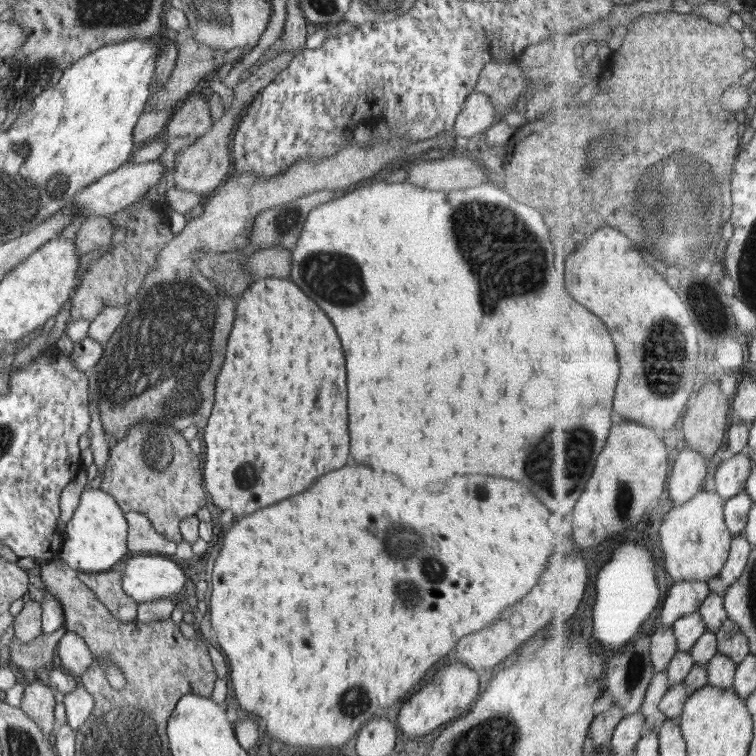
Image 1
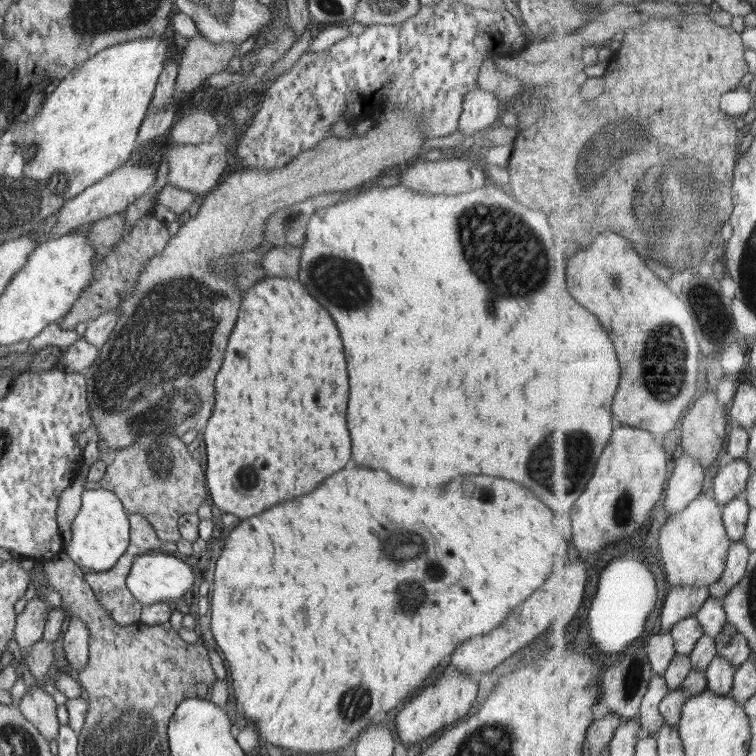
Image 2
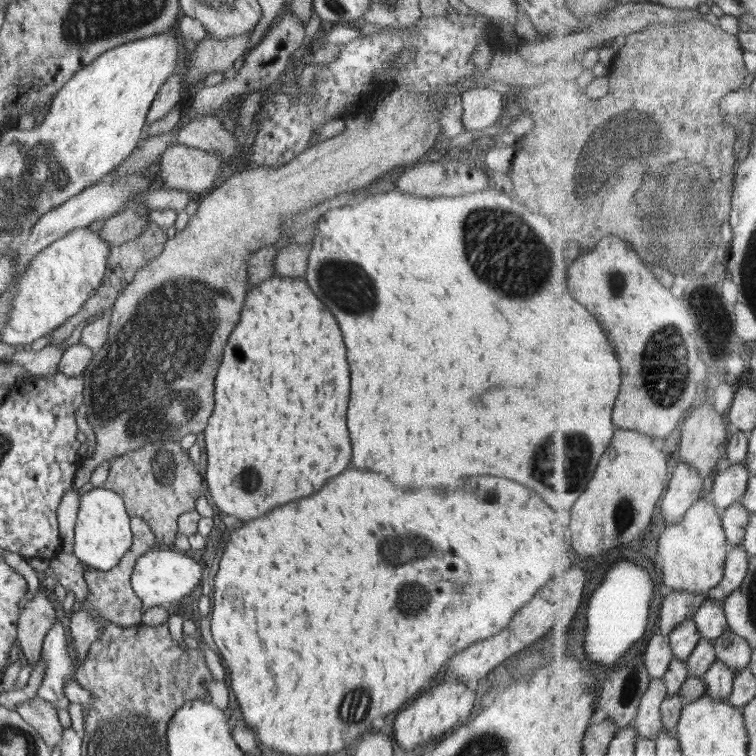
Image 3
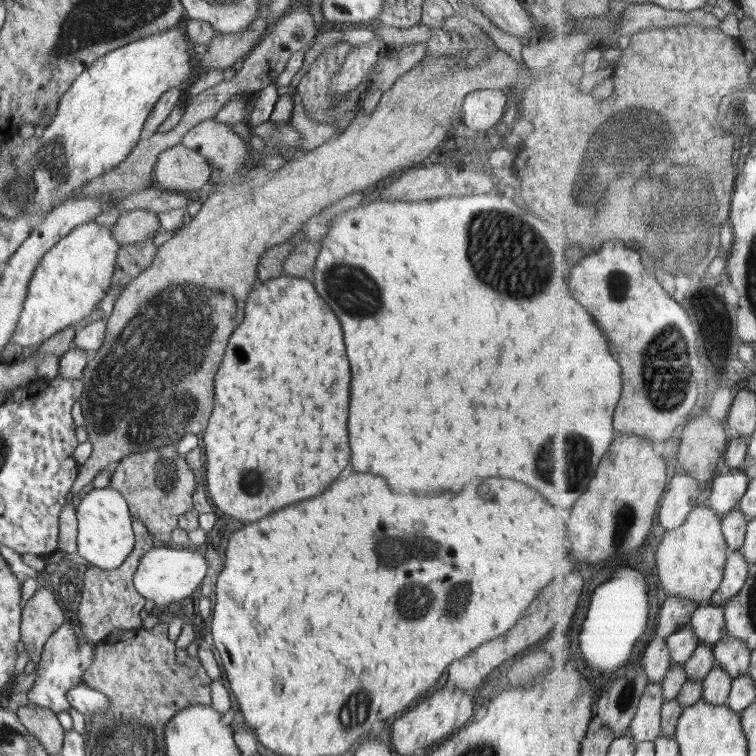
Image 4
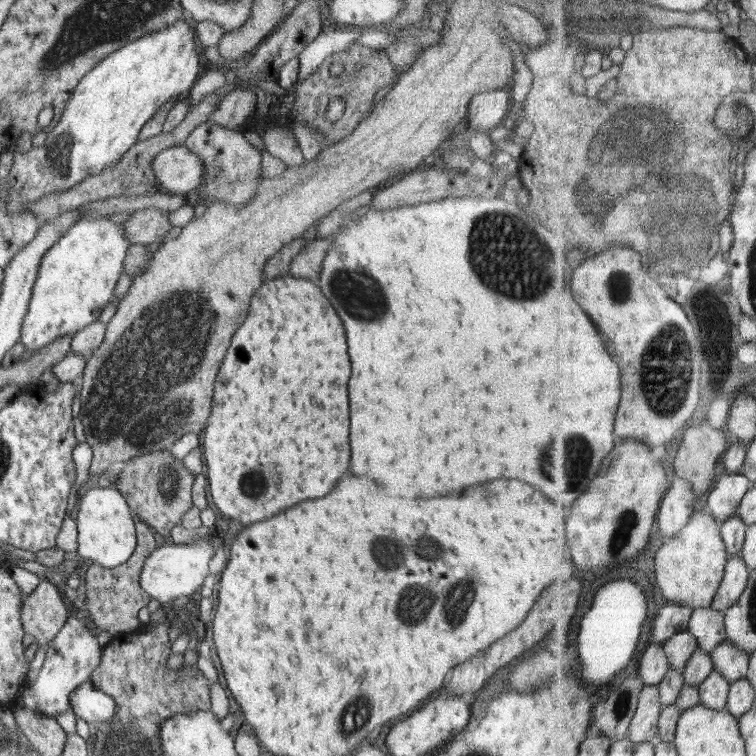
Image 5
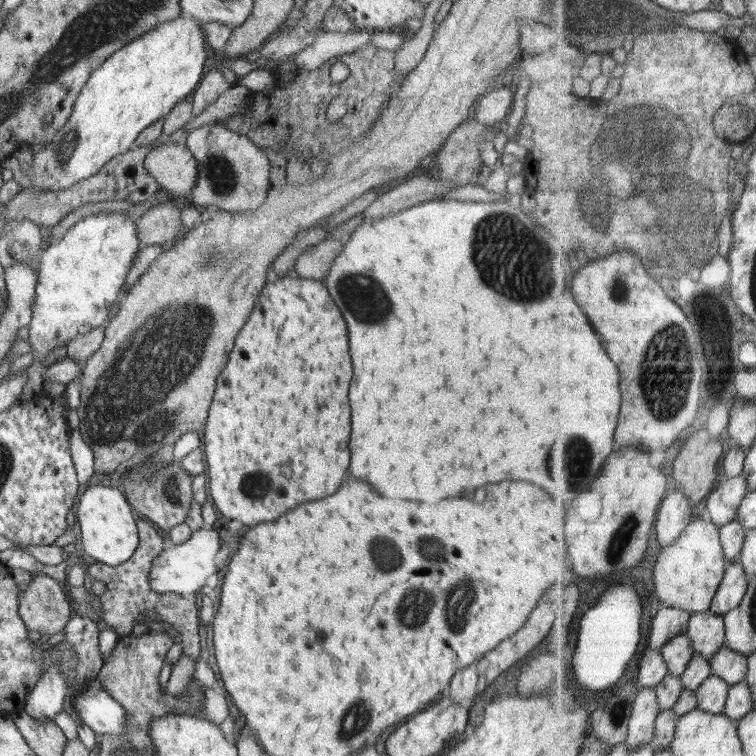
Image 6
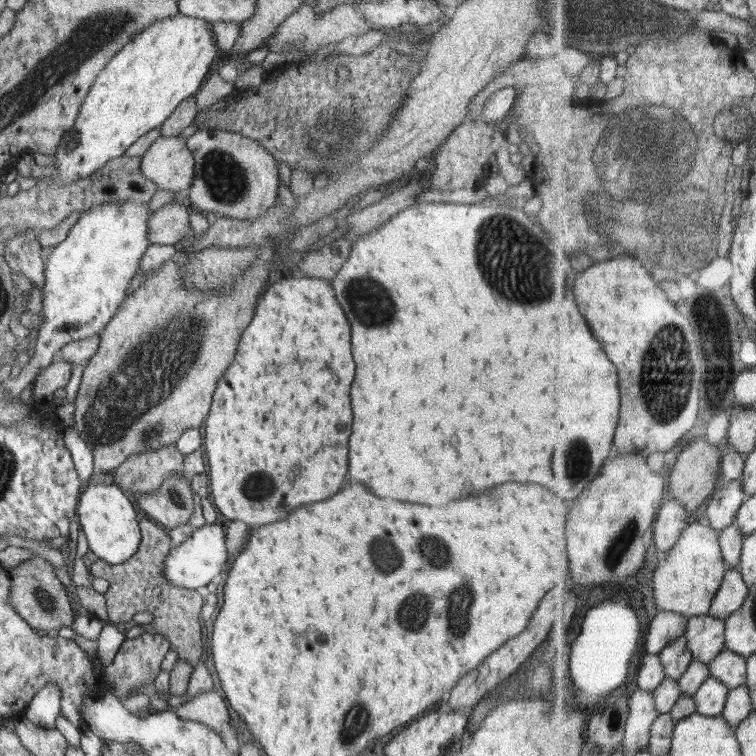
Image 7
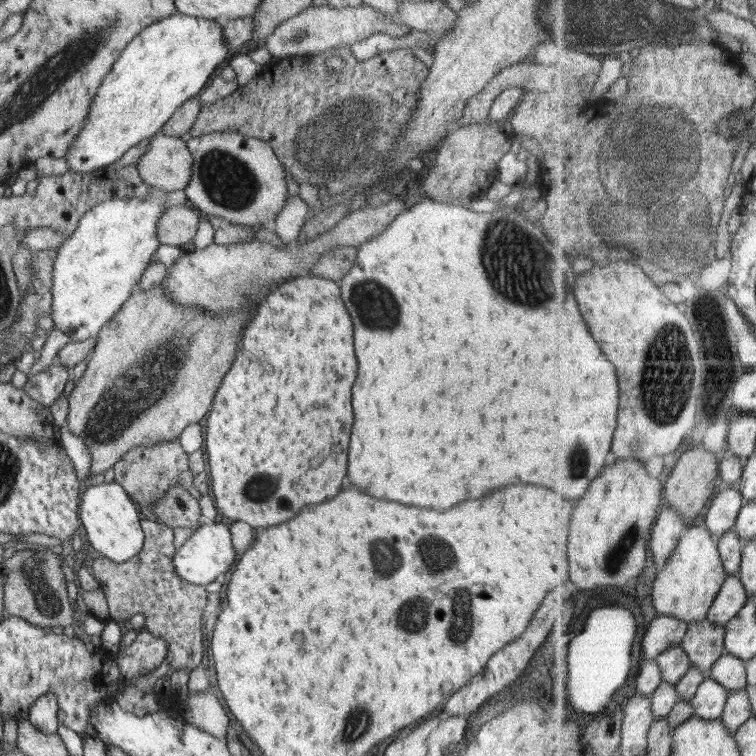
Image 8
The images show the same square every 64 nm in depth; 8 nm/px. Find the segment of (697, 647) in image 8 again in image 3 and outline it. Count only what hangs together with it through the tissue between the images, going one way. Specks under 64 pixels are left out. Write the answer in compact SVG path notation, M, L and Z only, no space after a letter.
M716 599L708 600L699 608L695 621L705 637L717 639L731 630L729 616L723 602Z

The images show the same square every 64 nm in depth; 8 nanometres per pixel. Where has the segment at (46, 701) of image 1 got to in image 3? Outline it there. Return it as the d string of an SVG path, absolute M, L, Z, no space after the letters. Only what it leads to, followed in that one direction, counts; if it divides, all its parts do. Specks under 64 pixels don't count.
M39 696L16 703L16 709L24 722L27 722L51 748L57 746L63 735L63 727L58 721L56 709Z

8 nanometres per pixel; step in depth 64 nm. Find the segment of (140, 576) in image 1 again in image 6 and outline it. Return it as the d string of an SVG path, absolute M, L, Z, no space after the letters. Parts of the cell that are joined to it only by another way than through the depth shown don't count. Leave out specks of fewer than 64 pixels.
M216 525L197 529L181 545L167 543L165 549L153 560L149 574L151 587L157 593L195 595L197 591L205 588L208 578L219 570L216 567L216 556L223 540L224 534Z

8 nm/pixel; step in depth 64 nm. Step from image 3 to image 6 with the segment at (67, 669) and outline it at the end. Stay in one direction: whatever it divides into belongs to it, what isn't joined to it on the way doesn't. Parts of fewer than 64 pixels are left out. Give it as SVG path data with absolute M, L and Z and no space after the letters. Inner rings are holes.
M72 614L64 628L66 637L58 643L58 646L70 644L78 655L79 663L75 679L79 685L94 678L104 663L99 648L99 634L102 631L100 625L88 617ZM57 662L49 664L34 690L26 697L24 711L36 720L53 720L63 711L69 686Z

